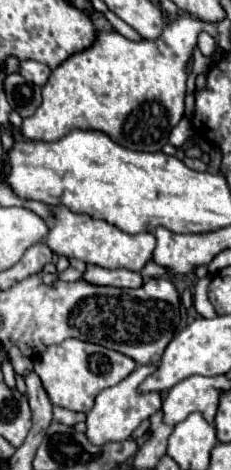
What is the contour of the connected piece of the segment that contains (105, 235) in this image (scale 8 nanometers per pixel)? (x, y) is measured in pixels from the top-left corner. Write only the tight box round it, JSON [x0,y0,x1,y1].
[46,207,156,271]

